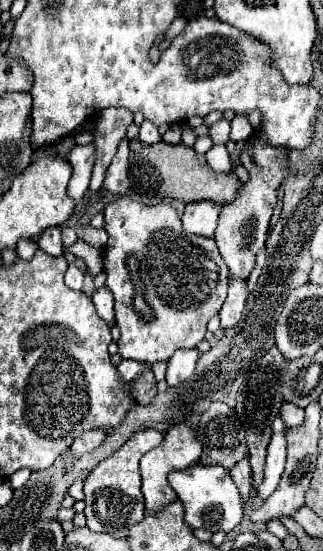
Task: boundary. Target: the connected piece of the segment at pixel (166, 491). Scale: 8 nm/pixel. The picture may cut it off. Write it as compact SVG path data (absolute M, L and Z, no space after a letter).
M177 425L175 429L171 429L171 433L165 435L159 449L153 449L151 453L145 453L141 457L141 479L143 479L141 491L145 497L145 511L147 513L159 513L159 509L177 501L175 491L167 483L167 475L171 471L181 471L181 469L191 467L193 463L199 461L199 457L201 457L201 445L187 425Z

